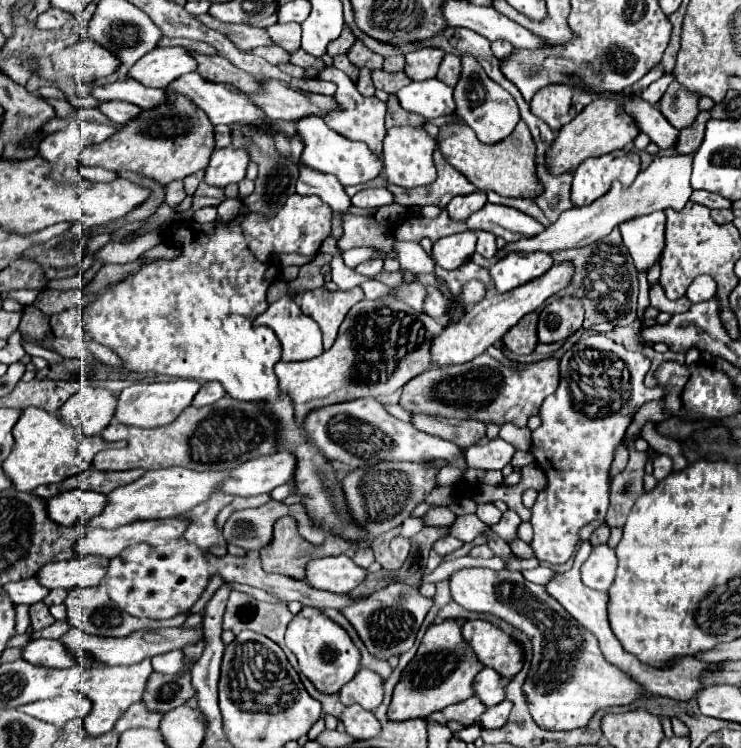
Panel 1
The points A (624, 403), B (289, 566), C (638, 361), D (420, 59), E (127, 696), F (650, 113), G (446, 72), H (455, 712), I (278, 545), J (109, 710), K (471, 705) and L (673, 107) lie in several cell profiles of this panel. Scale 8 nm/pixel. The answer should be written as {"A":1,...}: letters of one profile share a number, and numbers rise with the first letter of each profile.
{"A":1,"B":2,"C":1,"D":3,"E":4,"F":5,"G":6,"H":7,"I":2,"J":4,"K":7,"L":8}

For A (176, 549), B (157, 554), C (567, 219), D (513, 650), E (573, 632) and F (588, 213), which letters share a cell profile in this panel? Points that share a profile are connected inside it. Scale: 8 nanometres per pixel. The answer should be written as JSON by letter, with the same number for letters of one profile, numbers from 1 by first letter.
{"A":1,"B":1,"C":2,"D":3,"E":4,"F":2}

